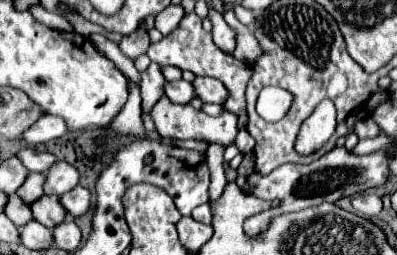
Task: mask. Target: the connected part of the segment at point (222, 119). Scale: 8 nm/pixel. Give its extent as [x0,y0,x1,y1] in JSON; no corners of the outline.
[151,97,237,145]

